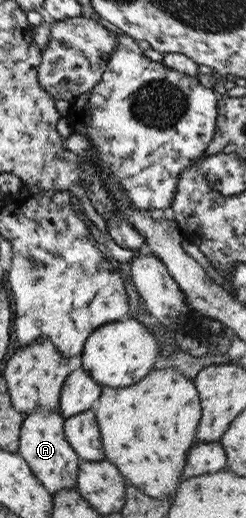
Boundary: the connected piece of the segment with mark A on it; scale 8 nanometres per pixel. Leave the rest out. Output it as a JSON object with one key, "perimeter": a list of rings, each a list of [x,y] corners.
{"perimeter":[[[36,408],[23,416],[19,430],[17,454],[27,463],[35,478],[44,486],[48,495],[61,489],[74,488],[79,457],[63,436],[64,418],[59,412]]]}

